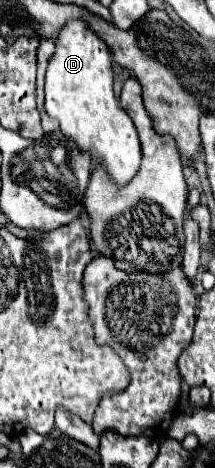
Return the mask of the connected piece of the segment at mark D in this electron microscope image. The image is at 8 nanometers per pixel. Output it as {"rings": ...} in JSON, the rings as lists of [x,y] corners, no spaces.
{"rings":[[[85,19],[67,21],[57,37],[55,51],[47,65],[45,75],[45,109],[47,113],[59,121],[59,129],[63,135],[71,137],[81,151],[87,151],[93,157],[93,163],[103,163],[117,185],[127,185],[131,177],[137,173],[141,163],[141,143],[135,131],[131,117],[119,107],[113,95],[113,59],[109,47],[99,39],[99,35],[89,27]]]}

